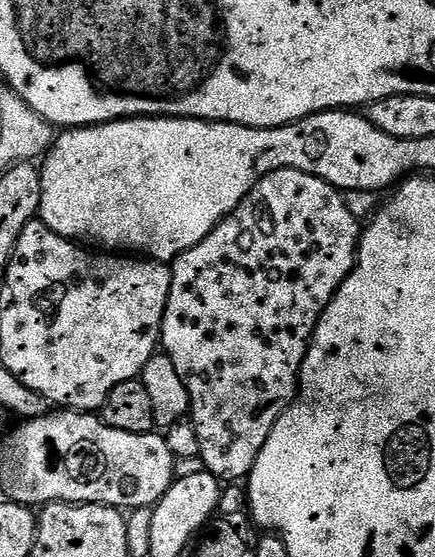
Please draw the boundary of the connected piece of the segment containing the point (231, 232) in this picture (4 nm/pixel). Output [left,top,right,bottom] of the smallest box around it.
[161,169,362,481]

